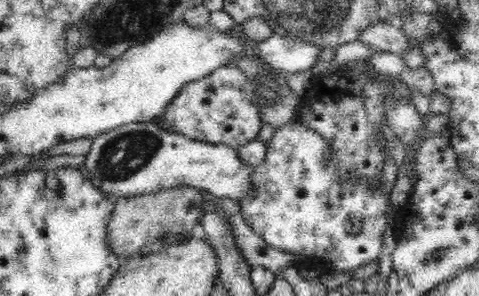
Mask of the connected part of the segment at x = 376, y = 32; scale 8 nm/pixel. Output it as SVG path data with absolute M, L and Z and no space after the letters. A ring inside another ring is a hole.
M379 22L368 25L362 29L359 40L381 52L400 54L403 50L411 50L407 36L396 23L387 25L384 22Z

